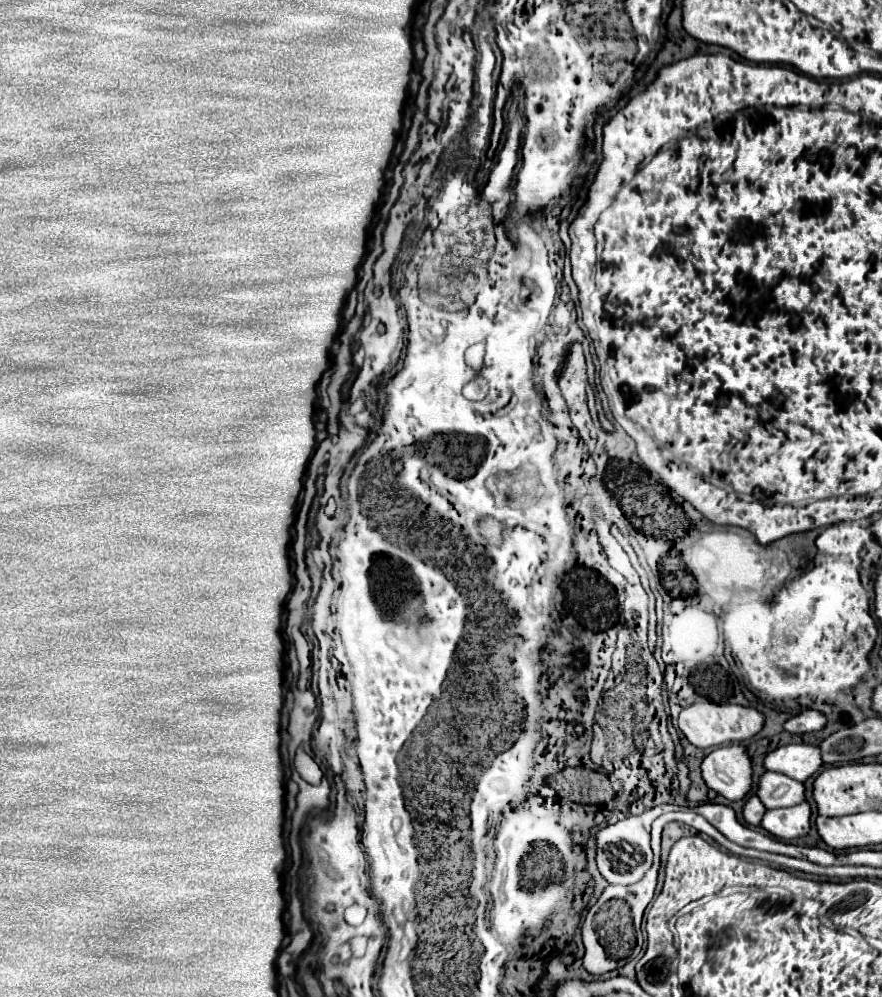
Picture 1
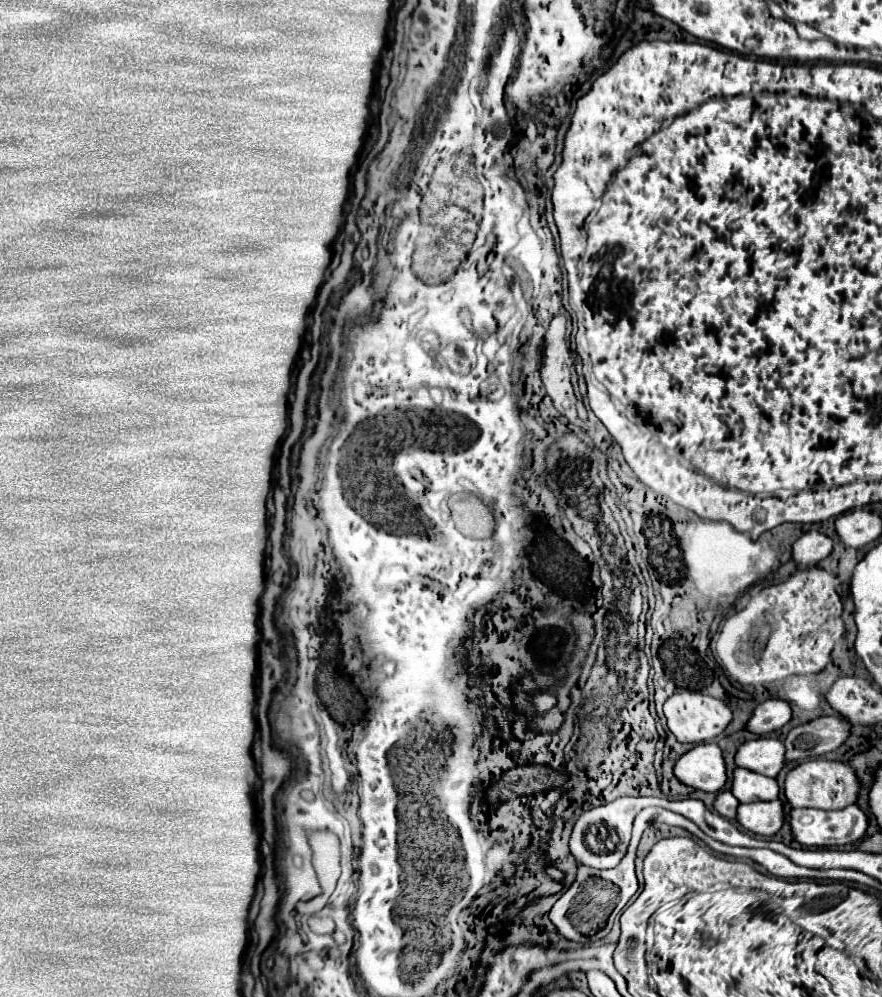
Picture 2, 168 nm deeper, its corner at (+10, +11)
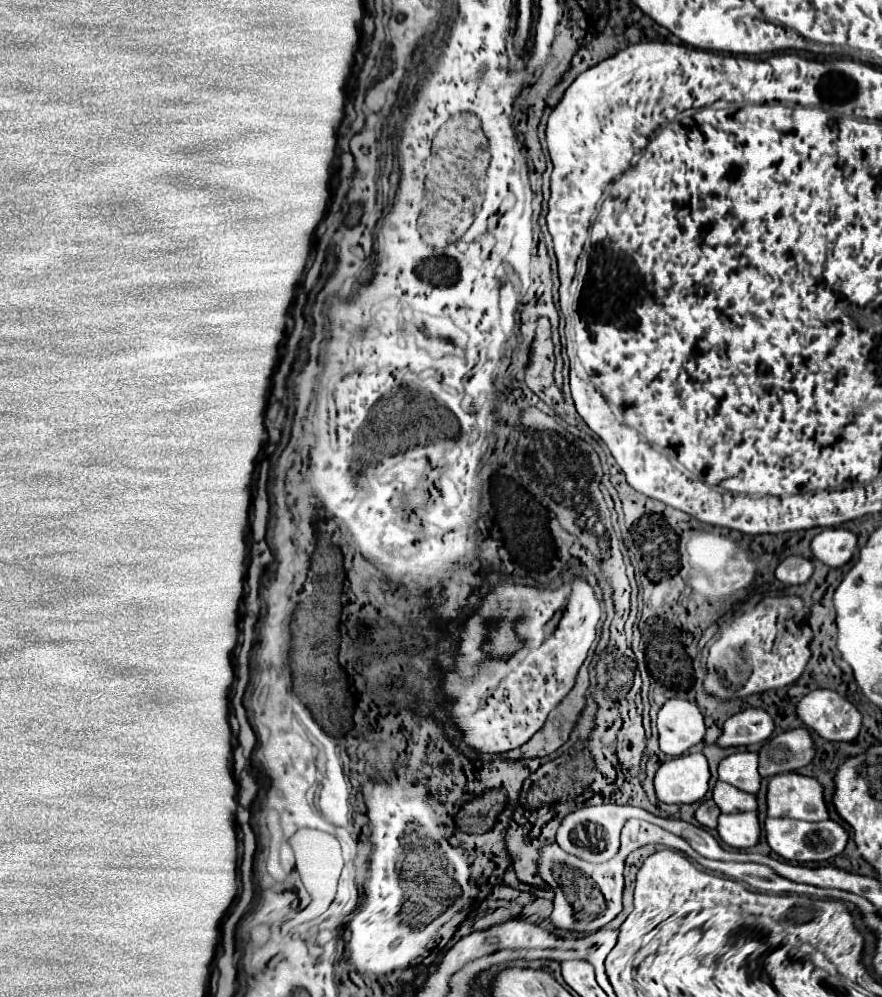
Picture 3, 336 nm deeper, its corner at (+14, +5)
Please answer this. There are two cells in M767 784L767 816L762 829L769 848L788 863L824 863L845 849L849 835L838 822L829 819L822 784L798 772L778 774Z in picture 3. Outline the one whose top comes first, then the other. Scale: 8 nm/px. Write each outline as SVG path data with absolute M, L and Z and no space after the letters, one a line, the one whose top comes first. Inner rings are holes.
M798 772L778 774L767 784L767 816L804 822L829 819L822 784Z
M766 818L762 829L765 830L765 840L769 848L779 854L788 863L807 862L824 863L829 861L845 849L849 835L844 827L833 820L822 820L821 822L804 822L789 818Z

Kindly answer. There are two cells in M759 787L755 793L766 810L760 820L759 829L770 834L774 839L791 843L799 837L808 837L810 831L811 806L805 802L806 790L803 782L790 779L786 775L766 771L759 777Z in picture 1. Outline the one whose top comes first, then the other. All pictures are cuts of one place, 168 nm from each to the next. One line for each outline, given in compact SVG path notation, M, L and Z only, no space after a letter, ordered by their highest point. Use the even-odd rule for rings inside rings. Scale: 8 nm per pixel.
M766 771L759 777L758 783L755 796L766 810L791 807L806 801L803 782L790 779L786 775Z
M807 802L791 807L765 810L759 829L774 839L791 843L799 837L808 837L811 806Z

